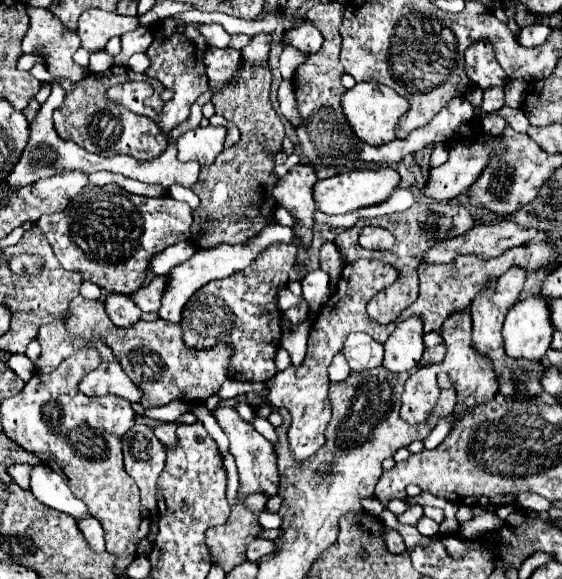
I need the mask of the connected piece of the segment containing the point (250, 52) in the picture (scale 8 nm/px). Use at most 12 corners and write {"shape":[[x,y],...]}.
{"shape":[[257,34],[241,50],[251,66],[267,66],[271,34]]}

